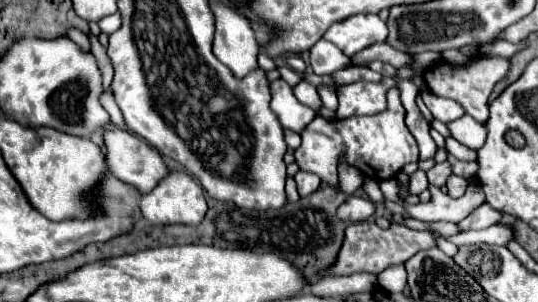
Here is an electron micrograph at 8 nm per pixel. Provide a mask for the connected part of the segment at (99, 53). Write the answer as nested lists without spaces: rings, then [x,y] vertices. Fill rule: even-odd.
[[[89,36],[89,40],[91,40],[91,52],[93,52],[93,56],[97,60],[97,66],[101,70],[101,76],[103,76],[103,86],[109,88],[111,80],[113,80],[113,68],[111,68],[111,62],[107,58],[107,52],[105,52],[105,48],[99,44],[99,40],[95,36]]]

